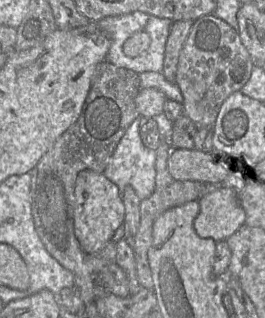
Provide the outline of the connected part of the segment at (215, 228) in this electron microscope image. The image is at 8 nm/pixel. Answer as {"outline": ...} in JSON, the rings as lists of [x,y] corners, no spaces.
{"outline":[[[221,186],[201,196],[198,202],[200,210],[193,227],[201,238],[226,240],[245,224],[246,215],[238,194],[230,188]]]}

